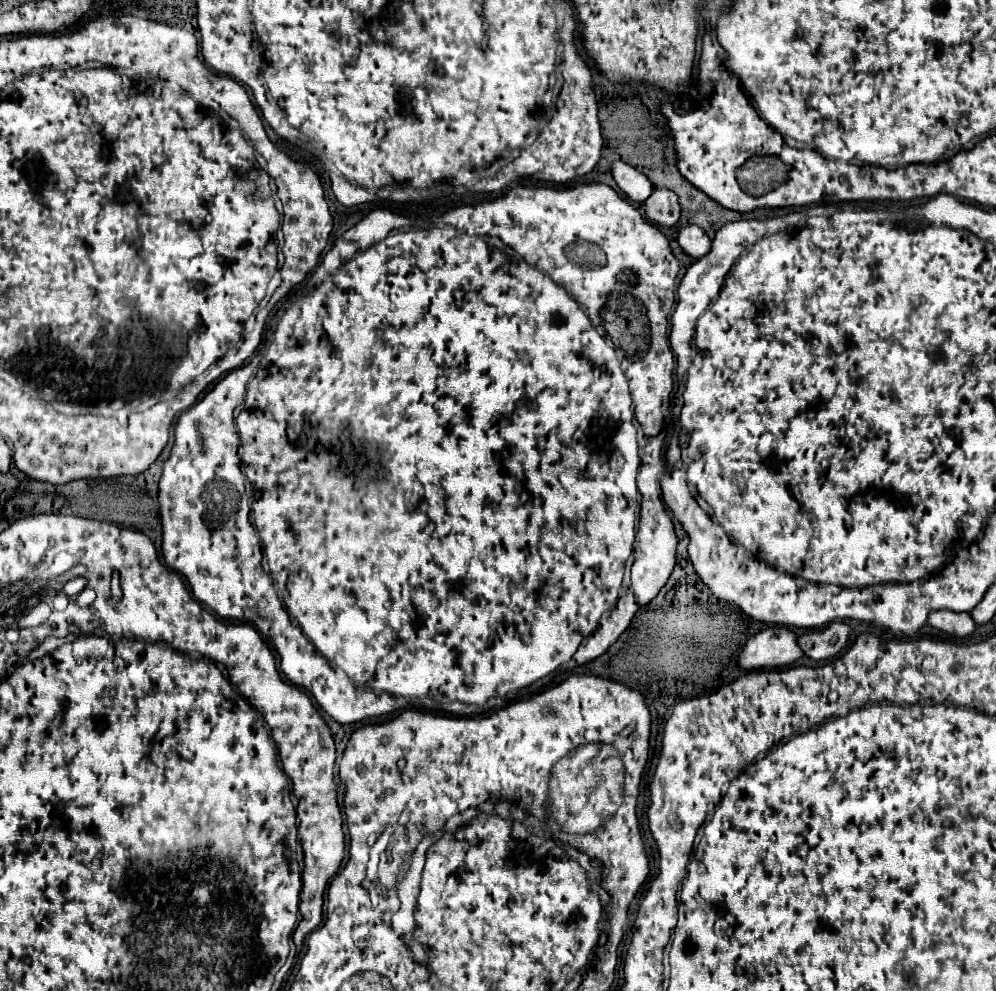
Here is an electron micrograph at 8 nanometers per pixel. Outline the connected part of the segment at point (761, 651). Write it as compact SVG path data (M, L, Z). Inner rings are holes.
M771 626L747 640L739 666L745 670L761 668L781 668L801 660L801 648L797 648L797 634L791 628Z

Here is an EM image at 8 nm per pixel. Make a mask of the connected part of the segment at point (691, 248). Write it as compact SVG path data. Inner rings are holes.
M687 226L687 228L681 228L681 232L679 232L679 244L689 256L701 258L701 256L709 254L711 238L705 232L701 232L701 228Z

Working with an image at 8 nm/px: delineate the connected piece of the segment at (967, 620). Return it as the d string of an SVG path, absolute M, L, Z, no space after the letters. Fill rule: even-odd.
M935 610L929 614L927 620L931 626L935 626L941 632L947 632L951 636L971 636L977 628L973 616L969 612L949 612L949 610Z

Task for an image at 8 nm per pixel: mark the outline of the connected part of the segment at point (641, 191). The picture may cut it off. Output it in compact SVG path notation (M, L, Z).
M613 162L611 174L617 182L617 186L633 200L633 202L645 202L653 194L653 184L649 178L635 168L631 168L625 162Z

